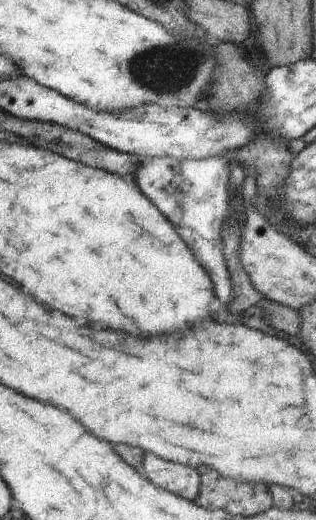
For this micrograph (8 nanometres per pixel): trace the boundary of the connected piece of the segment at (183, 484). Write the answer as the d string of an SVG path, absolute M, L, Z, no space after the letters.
M147 453L141 473L153 485L167 489L169 493L187 497L191 503L197 503L199 495L203 495L203 477L195 467L169 463L153 453Z

